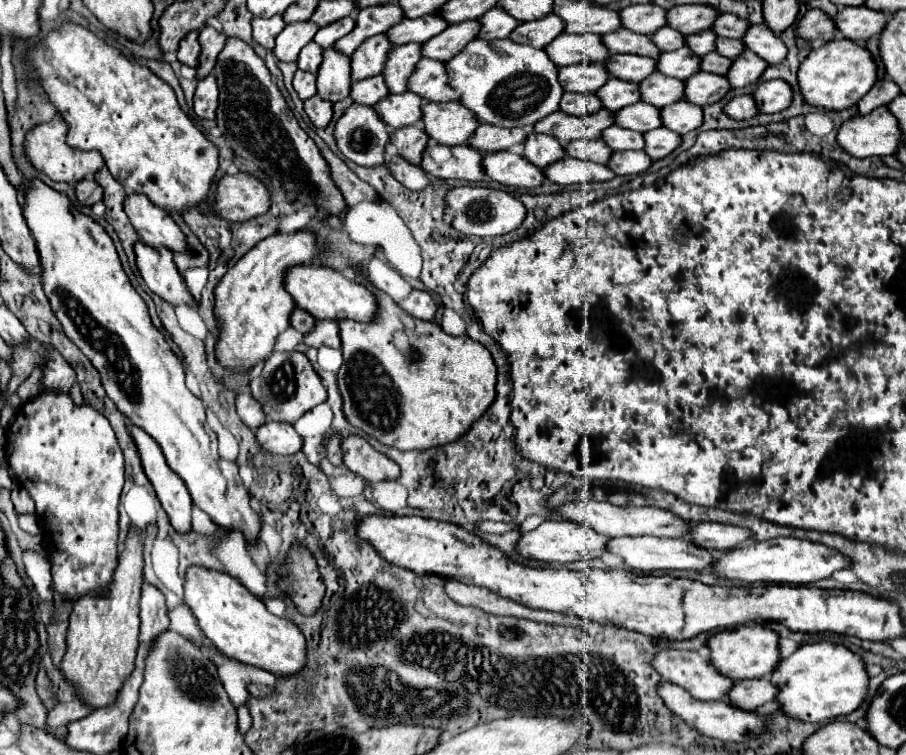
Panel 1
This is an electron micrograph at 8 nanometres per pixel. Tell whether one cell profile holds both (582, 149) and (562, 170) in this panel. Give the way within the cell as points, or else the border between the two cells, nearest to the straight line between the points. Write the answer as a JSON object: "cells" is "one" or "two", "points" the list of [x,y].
{"cells":"two","points":[[565,155],[571,156],[572,158],[578,160],[585,160],[590,161],[591,163],[606,165]]}

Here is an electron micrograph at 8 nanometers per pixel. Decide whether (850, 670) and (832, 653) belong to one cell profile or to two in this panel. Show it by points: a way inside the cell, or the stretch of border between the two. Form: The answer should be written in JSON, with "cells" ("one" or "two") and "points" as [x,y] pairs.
{"cells":"one","points":[[846,658]]}

